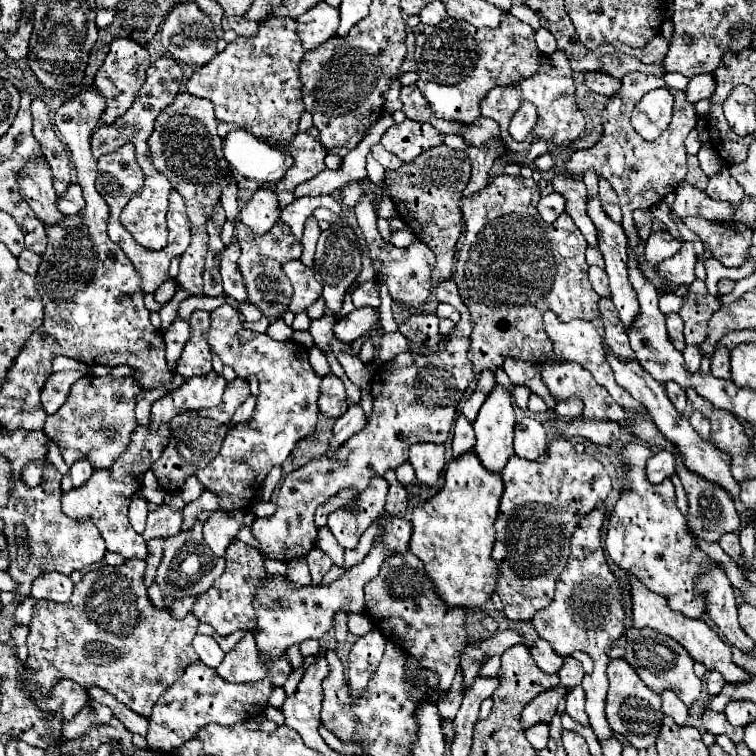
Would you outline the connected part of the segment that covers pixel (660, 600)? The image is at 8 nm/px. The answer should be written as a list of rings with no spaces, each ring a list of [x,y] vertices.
[[[627,573],[627,581],[631,585],[631,601],[633,601],[633,623],[631,627],[637,627],[637,629],[643,629],[643,627],[651,627],[663,635],[669,635],[673,637],[675,641],[679,641],[687,651],[689,655],[703,663],[707,669],[715,669],[719,671],[725,681],[729,683],[739,683],[739,681],[747,681],[751,679],[751,675],[747,675],[745,671],[741,671],[733,661],[731,661],[731,645],[727,645],[703,619],[689,619],[685,615],[679,615],[675,613],[669,605],[667,605],[667,599],[649,591],[637,577],[629,575]]]

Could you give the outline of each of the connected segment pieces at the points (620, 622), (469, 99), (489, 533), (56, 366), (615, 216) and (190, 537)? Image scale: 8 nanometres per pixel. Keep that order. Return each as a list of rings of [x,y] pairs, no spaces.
[[[599,505],[591,511],[575,529],[571,537],[571,555],[565,571],[557,579],[557,589],[553,601],[533,617],[537,633],[551,643],[559,655],[571,655],[573,651],[585,651],[593,661],[593,673],[586,674],[581,683],[587,695],[587,715],[591,719],[591,729],[599,741],[613,737],[613,731],[603,715],[605,697],[607,697],[607,663],[609,651],[615,639],[625,633],[625,611],[621,605],[619,583],[607,567],[605,551],[601,547],[601,527],[605,517],[605,505]]]
[[[505,13],[497,29],[473,27],[463,19],[447,17],[439,25],[413,27],[415,33],[415,61],[419,75],[419,89],[429,101],[435,117],[473,123],[479,113],[479,103],[495,85],[513,85],[529,77],[539,67],[539,49],[535,45],[535,31],[517,17]]]
[[[475,451],[467,455],[459,455],[449,461],[445,469],[445,485],[437,495],[423,501],[413,509],[411,523],[413,535],[409,541],[411,551],[425,563],[425,571],[435,583],[437,595],[447,603],[447,607],[481,607],[491,599],[497,583],[497,563],[491,559],[493,543],[495,543],[495,519],[499,511],[499,499],[503,495],[503,479],[501,473],[491,473],[483,467]]]
[[[63,355],[53,357],[53,371],[65,371],[65,369],[79,369],[83,373],[89,371],[89,367],[85,363],[79,363],[79,361],[71,359],[71,357],[63,357]]]
[[[599,177],[599,199],[603,203],[603,211],[611,217],[611,221],[615,221],[615,223],[621,225],[623,215],[619,211],[619,199],[617,199],[613,187],[603,177]]]
[[[197,519],[189,531],[179,531],[175,537],[169,537],[165,541],[163,561],[155,575],[155,583],[161,587],[163,595],[173,595],[177,599],[195,597],[197,593],[205,593],[213,585],[213,581],[225,571],[225,563],[217,561],[215,555],[211,555],[211,549],[205,545],[201,527],[203,525]]]

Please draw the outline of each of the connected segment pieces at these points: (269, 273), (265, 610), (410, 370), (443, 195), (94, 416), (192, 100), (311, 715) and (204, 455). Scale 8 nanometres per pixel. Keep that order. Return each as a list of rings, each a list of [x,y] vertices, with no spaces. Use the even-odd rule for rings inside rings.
[[[237,221],[235,223],[235,237],[239,247],[241,247],[241,257],[239,257],[239,269],[243,273],[243,279],[245,279],[245,285],[247,285],[247,301],[249,303],[255,303],[263,315],[273,323],[279,319],[279,313],[283,313],[287,309],[289,303],[275,303],[275,301],[265,301],[267,299],[267,293],[269,293],[269,287],[275,283],[281,283],[283,281],[283,271],[281,271],[281,265],[283,261],[287,259],[295,259],[295,257],[301,257],[303,253],[303,247],[295,241],[293,233],[289,231],[289,227],[285,223],[275,223],[273,229],[261,237],[253,237],[249,233],[249,229]]]
[[[373,545],[367,557],[353,565],[341,579],[337,579],[331,585],[307,585],[297,587],[287,575],[267,575],[255,595],[255,615],[257,615],[257,631],[255,641],[261,655],[261,661],[275,661],[291,645],[297,645],[305,639],[321,639],[335,621],[335,615],[339,611],[345,613],[359,613],[365,611],[363,601],[363,587],[369,583],[375,575],[379,575],[379,569],[385,561],[385,547]]]
[[[451,319],[439,321],[439,333],[447,337],[441,353],[399,353],[395,359],[383,363],[371,381],[373,413],[367,425],[355,437],[347,439],[347,443],[343,443],[335,455],[325,453],[285,475],[277,495],[275,515],[257,517],[251,525],[251,531],[259,539],[261,551],[267,557],[281,559],[285,563],[305,557],[315,547],[317,527],[313,523],[313,515],[323,501],[335,497],[347,487],[355,487],[357,493],[363,491],[371,475],[383,475],[387,469],[397,469],[401,463],[405,463],[413,443],[447,441],[463,391],[475,377],[467,359],[469,339],[455,337],[453,327],[455,323]]]
[[[439,145],[421,153],[415,161],[403,163],[397,171],[385,171],[385,191],[395,201],[395,209],[403,223],[415,233],[419,241],[423,241],[437,257],[435,267],[431,269],[431,277],[435,281],[451,279],[455,245],[461,235],[463,213],[459,211],[461,191],[465,189],[471,175],[471,165],[467,153],[461,149],[451,149],[447,145]]]
[[[85,375],[71,387],[65,405],[48,415],[44,425],[45,434],[59,445],[67,465],[73,465],[75,459],[89,459],[93,467],[107,469],[125,451],[129,435],[137,427],[135,395],[139,391],[139,385],[131,377],[113,381],[109,377]]]
[[[187,91],[175,97],[171,107],[163,109],[155,121],[155,129],[147,141],[151,151],[151,163],[161,171],[171,185],[181,193],[187,205],[187,215],[191,221],[191,245],[181,255],[181,267],[177,285],[187,289],[191,295],[203,295],[203,265],[207,255],[207,219],[221,201],[223,189],[235,183],[231,169],[223,157],[223,141],[217,133],[217,119],[213,113],[213,103],[209,99],[199,99]]]
[[[321,655],[313,665],[305,669],[305,675],[297,687],[297,691],[285,699],[283,713],[285,713],[285,725],[293,727],[303,741],[313,747],[321,749],[325,743],[319,735],[319,711],[321,711],[321,681],[327,677],[327,661]]]
[[[235,379],[231,381],[231,385],[225,387],[225,395],[219,407],[213,409],[201,409],[201,411],[191,411],[191,413],[179,413],[173,423],[171,423],[171,439],[163,451],[163,455],[151,465],[159,485],[165,491],[179,491],[179,487],[185,483],[187,477],[191,477],[191,473],[195,473],[197,469],[203,469],[205,465],[209,465],[219,449],[221,443],[231,427],[231,417],[233,413],[239,409],[239,405],[251,395],[249,391],[249,381],[247,379]]]

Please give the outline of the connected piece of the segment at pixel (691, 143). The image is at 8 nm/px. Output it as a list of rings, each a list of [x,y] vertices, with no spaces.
[[[693,129],[685,140],[686,154],[687,156],[697,156],[701,144],[699,143],[697,129]]]

